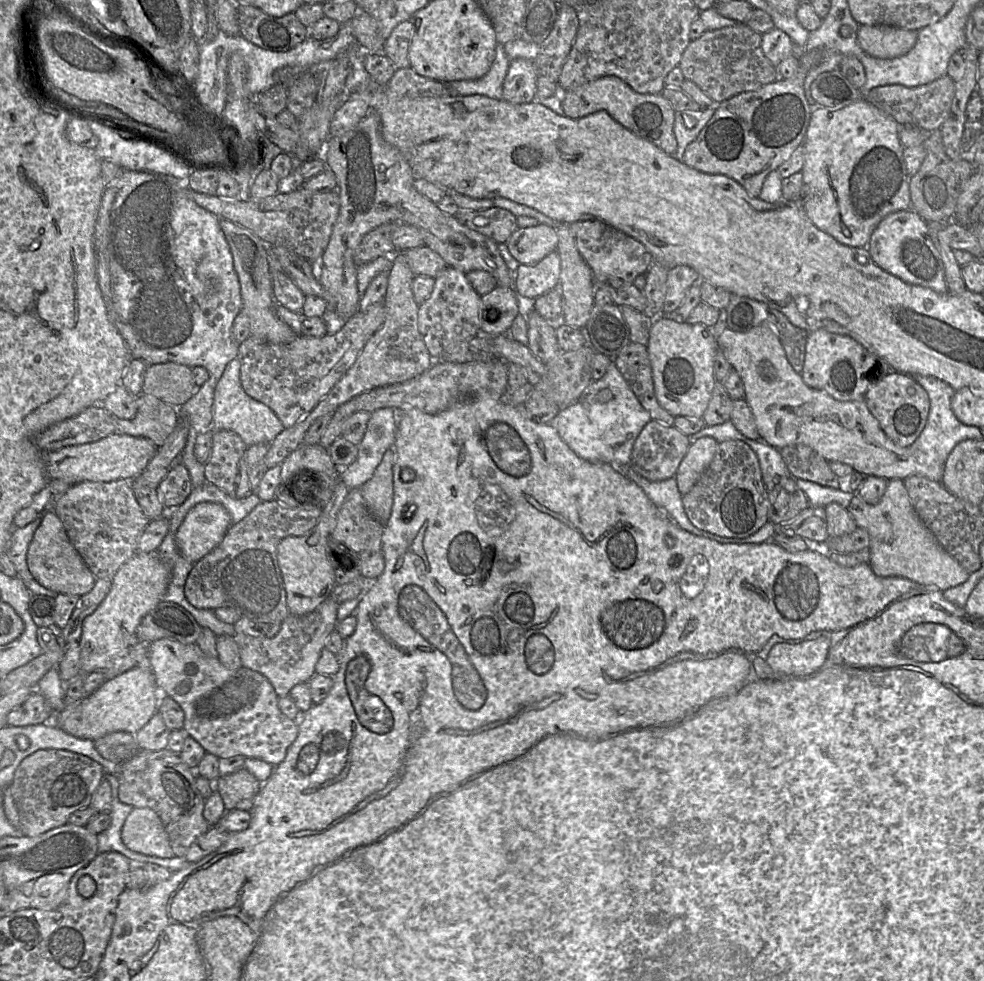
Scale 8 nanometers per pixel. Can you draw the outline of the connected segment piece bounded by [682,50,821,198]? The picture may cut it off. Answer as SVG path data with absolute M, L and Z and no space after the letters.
M821 50L805 51L799 58L796 73L788 79L779 78L753 91L739 93L719 104L698 136L687 145L683 163L707 174L722 174L738 182L752 198L761 192L767 175L785 162L803 144L810 122L811 108L804 91L809 70L821 62Z

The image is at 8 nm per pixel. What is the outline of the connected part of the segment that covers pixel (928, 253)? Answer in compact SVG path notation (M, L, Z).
M913 209L887 215L873 231L867 250L877 266L902 281L928 287L938 293L948 291L943 262L930 237L927 221Z

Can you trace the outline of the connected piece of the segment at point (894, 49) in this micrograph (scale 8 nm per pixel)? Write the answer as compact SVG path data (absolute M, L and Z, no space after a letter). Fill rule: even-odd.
M860 25L857 41L868 55L892 59L907 54L916 44L918 30L890 25Z

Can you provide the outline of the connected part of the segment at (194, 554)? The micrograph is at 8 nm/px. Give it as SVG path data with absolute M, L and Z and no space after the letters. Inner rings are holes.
M218 503L194 506L176 532L176 545L182 557L195 564L216 548L231 527L227 509Z

